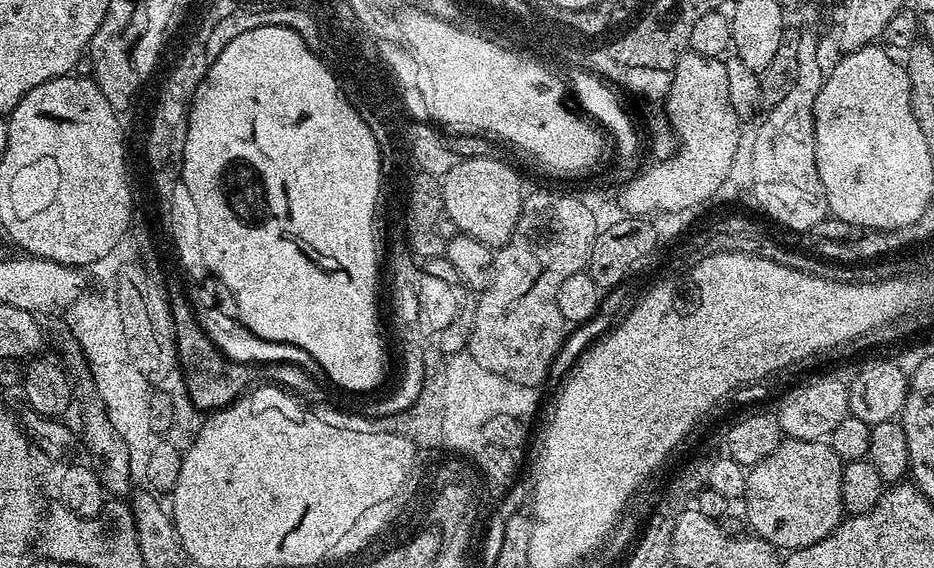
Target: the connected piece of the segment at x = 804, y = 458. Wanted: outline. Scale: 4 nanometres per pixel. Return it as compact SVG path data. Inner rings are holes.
M781 439L774 454L747 469L742 497L747 527L749 524L759 539L777 550L822 542L846 516L842 502L843 469L844 464L828 442Z

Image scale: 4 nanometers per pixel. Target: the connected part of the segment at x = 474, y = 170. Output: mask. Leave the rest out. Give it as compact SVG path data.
M495 155L484 157L466 157L457 159L456 165L442 178L442 198L444 213L454 220L460 234L470 238L478 238L478 242L486 242L493 250L499 250L511 240L514 230L520 221L520 211L524 208L526 187L520 176L504 160L495 160Z

